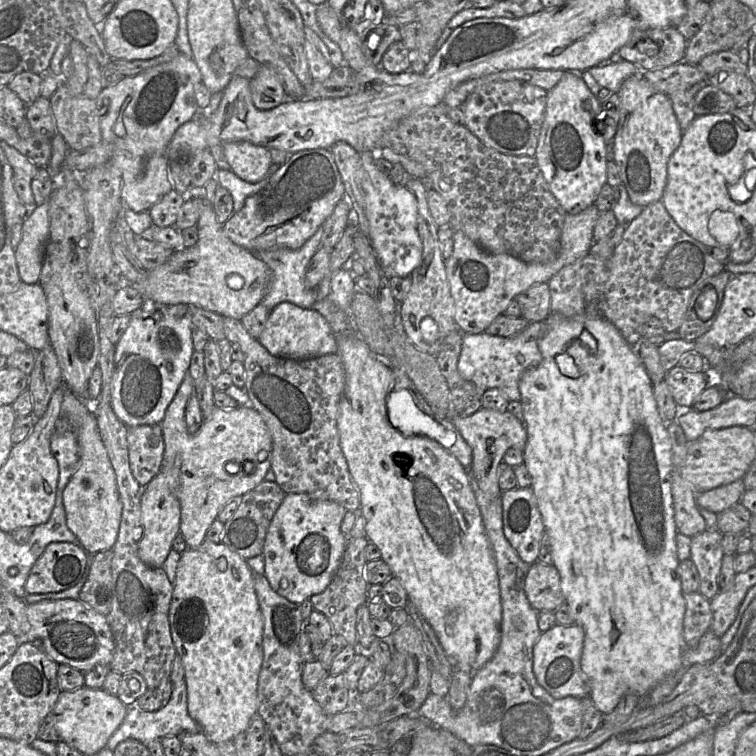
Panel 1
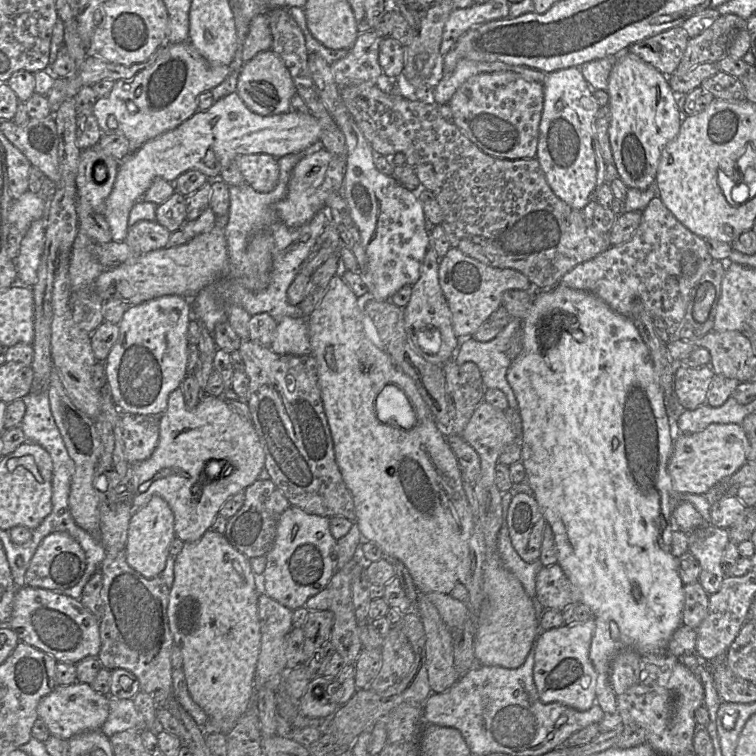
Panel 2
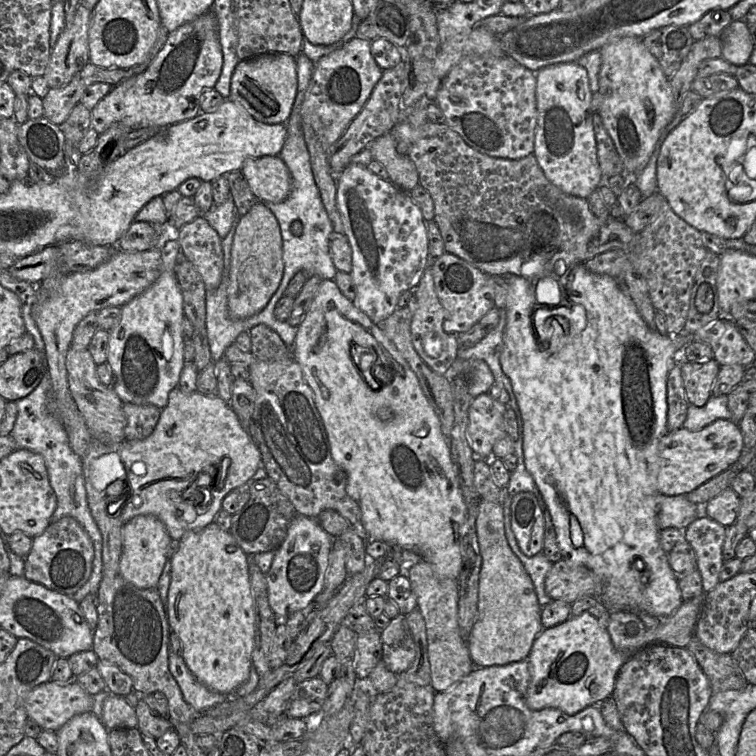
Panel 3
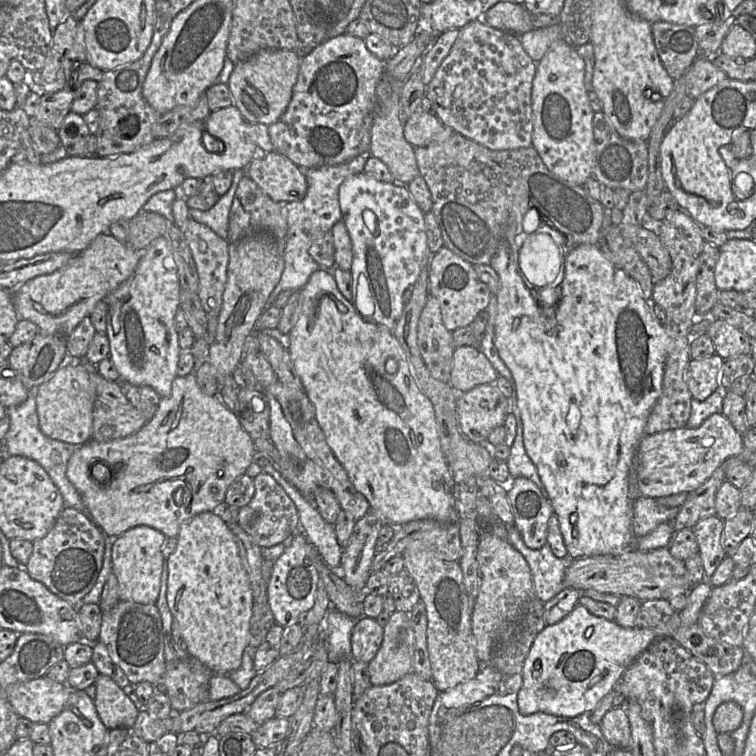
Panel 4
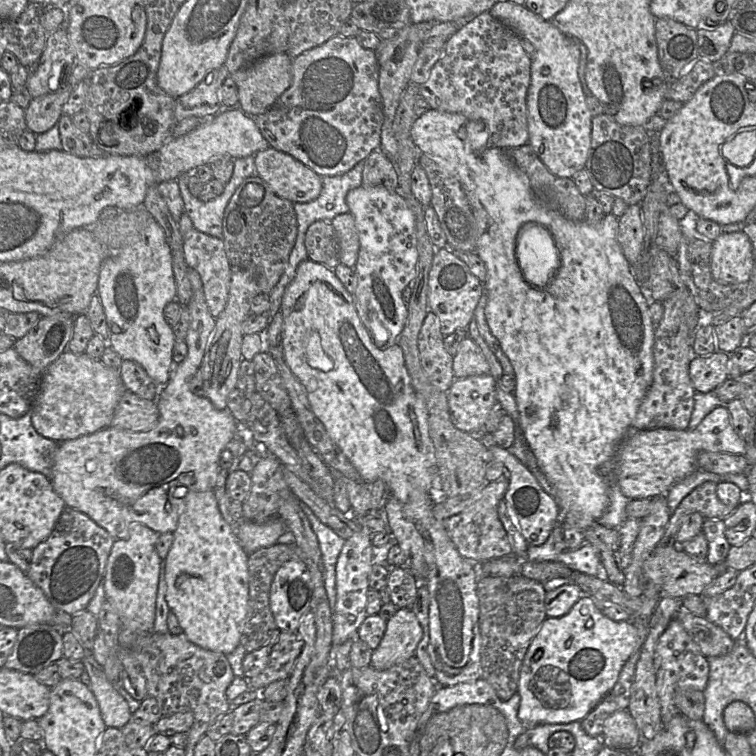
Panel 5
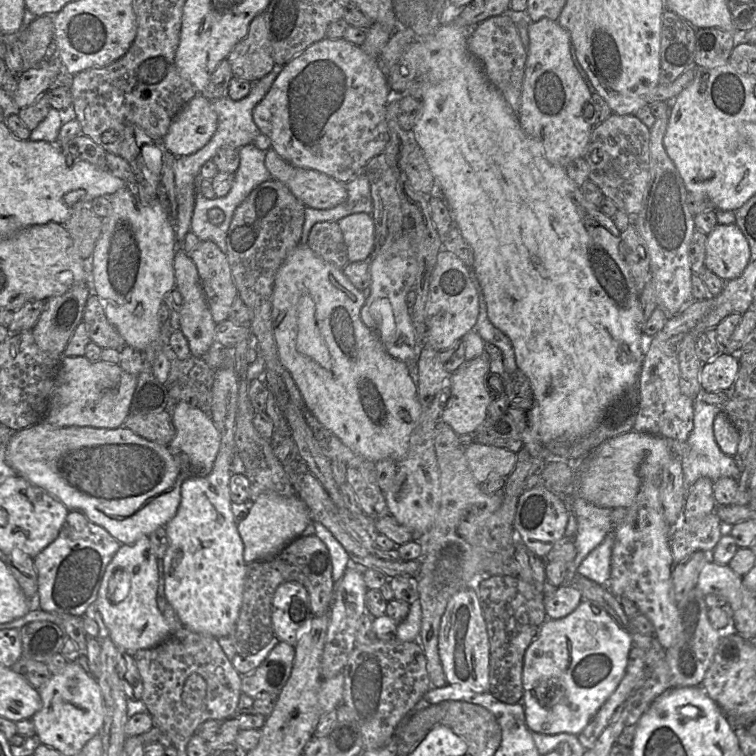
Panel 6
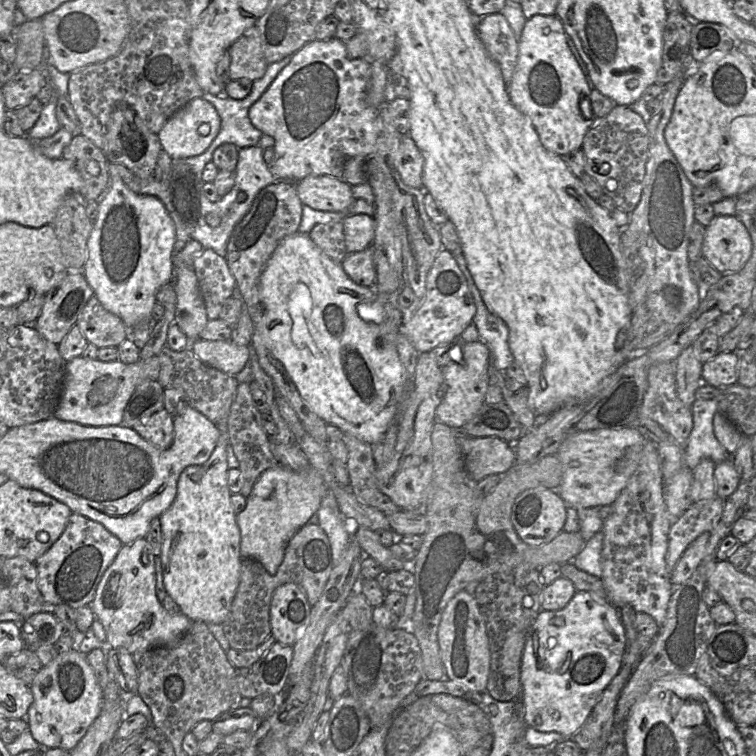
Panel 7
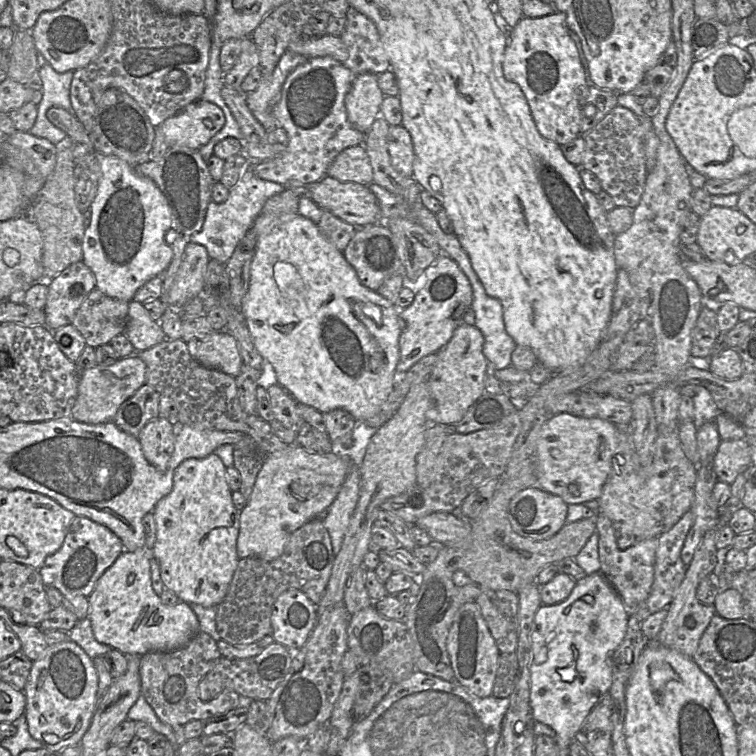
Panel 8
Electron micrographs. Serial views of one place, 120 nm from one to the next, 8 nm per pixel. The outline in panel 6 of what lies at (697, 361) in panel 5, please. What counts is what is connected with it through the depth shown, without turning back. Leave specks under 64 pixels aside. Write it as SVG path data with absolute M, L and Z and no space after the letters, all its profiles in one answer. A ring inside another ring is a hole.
M720 351L713 359L702 363L699 372L701 389L706 392L729 391L738 370L736 353Z

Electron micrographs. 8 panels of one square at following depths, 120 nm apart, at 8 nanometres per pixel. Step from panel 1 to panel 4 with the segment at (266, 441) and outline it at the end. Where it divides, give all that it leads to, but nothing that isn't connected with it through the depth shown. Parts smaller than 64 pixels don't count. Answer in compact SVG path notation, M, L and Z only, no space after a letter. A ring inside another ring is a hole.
M208 330L207 335L200 339L195 339L191 348L191 352L195 359L195 365L193 371L184 377L176 376L172 382L172 391L170 396L160 398L160 403L156 413L153 418L148 421L140 430L136 433L124 437L119 438L107 442L99 442L93 439L90 439L87 443L80 445L76 448L74 453L71 455L68 464L66 475L68 480L72 483L72 485L79 492L82 501L85 505L88 516L92 519L92 521L104 532L105 535L109 537L118 537L127 530L136 527L136 526L149 526L152 527L161 533L163 533L166 538L177 537L178 532L180 530L180 525L185 520L198 515L202 512L214 512L220 509L220 507L225 506L224 500L226 496L226 491L229 486L234 482L234 480L245 474L249 465L253 462L253 455L256 451L253 440L250 435L243 429L241 426L237 416L233 411L227 408L223 402L220 400L219 396L209 396L203 393L196 383L196 371L199 367L206 362L208 356ZM107 465L108 467L104 466ZM113 470L114 475L110 479L110 473ZM218 470L223 470L224 475L222 477L218 477ZM108 476L108 477L107 477ZM103 480L105 480L106 484L103 484ZM177 488L187 488L192 494L192 500L189 504L189 509L184 509L178 506L175 502L174 493Z

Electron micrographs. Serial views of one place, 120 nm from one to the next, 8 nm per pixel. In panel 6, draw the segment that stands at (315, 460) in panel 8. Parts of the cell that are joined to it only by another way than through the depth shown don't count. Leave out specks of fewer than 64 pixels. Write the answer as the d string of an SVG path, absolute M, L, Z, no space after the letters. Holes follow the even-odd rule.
M265 493L258 496L255 501L249 501L248 514L237 523L237 530L244 544L243 557L246 564L274 558L288 543L302 536L309 523L310 511L298 496L284 497Z

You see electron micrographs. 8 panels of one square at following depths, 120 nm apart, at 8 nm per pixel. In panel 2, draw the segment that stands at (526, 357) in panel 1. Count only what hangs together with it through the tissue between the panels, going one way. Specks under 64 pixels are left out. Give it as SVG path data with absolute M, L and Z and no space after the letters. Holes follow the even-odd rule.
M511 316L509 323L503 327L501 332L492 340L480 342L470 337L463 341L455 349L454 362L461 365L465 362L474 363L481 374L482 383L487 388L496 388L501 390L507 398L509 407L518 410L518 401L509 385L506 374L512 361L518 356L522 350L523 320Z

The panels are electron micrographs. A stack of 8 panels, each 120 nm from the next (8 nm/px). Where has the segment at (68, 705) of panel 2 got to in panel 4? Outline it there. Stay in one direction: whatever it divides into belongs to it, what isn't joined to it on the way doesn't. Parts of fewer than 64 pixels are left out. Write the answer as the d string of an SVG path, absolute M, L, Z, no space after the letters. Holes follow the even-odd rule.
M44 676L9 686L7 696L21 718L33 724L48 724L66 707L71 691L66 683L58 683Z

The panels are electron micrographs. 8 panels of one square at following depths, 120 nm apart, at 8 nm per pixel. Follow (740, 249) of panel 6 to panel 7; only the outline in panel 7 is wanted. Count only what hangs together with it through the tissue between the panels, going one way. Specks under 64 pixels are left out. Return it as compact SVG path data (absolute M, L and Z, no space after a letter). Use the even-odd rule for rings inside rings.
M715 215L705 229L702 256L722 275L741 270L752 254L752 240L736 216Z

